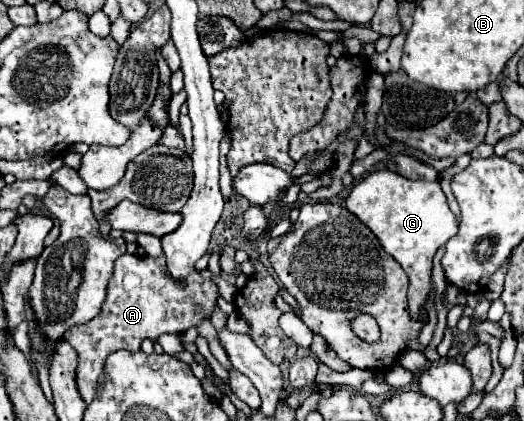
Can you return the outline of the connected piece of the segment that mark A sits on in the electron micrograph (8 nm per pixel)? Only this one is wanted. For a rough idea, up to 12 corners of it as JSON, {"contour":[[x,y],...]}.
{"contour":[[121,255],[105,309],[63,337],[89,405],[105,359],[209,319],[219,291]]}

